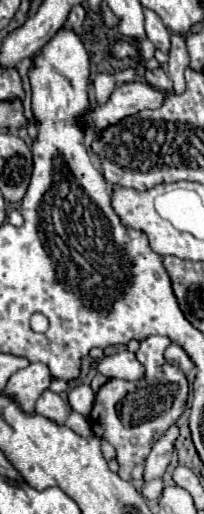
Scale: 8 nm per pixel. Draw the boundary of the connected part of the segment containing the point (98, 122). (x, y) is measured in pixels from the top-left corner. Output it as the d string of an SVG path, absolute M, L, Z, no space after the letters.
M128 82L118 86L104 106L88 110L88 116L84 116L84 126L92 126L94 132L100 132L100 128L116 124L116 120L122 120L124 116L132 116L144 108L160 108L164 100L166 94L150 84Z

